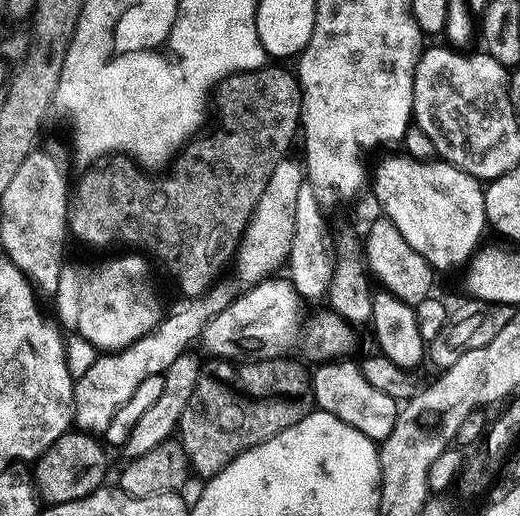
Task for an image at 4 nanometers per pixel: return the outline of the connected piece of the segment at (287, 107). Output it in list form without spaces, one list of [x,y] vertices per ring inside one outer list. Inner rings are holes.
[[[266,65],[264,67],[260,67],[259,69],[255,69],[254,71],[239,71],[236,75],[229,75],[228,77],[226,77],[226,79],[222,79],[221,82],[217,84],[215,90],[212,92],[211,95],[212,119],[214,115],[213,128],[211,128],[210,131],[208,131],[208,129],[202,130],[200,134],[198,134],[196,137],[190,138],[188,142],[186,142],[184,146],[180,148],[179,154],[176,156],[176,158],[178,157],[178,159],[175,160],[176,158],[174,158],[172,160],[172,163],[174,162],[173,168],[171,168],[170,171],[166,173],[166,175],[148,175],[147,172],[140,171],[140,169],[136,167],[136,165],[138,166],[138,164],[134,162],[134,160],[130,158],[130,156],[124,153],[114,153],[112,155],[106,155],[96,161],[90,162],[88,166],[86,166],[89,168],[87,168],[86,171],[82,173],[81,180],[79,180],[78,183],[76,180],[75,190],[72,192],[71,195],[71,206],[69,208],[69,235],[72,236],[72,238],[77,238],[78,241],[81,243],[86,243],[86,245],[89,247],[126,247],[126,249],[124,249],[126,252],[140,253],[142,256],[148,257],[150,260],[152,260],[154,264],[156,264],[155,262],[162,263],[162,265],[165,266],[167,270],[169,270],[170,277],[173,278],[175,282],[177,282],[178,289],[181,290],[183,294],[187,295],[186,297],[204,296],[206,292],[210,290],[210,288],[208,289],[208,287],[216,281],[217,274],[219,274],[220,271],[223,270],[229,262],[230,264],[234,262],[237,250],[241,246],[241,237],[245,233],[245,227],[247,226],[247,224],[249,224],[249,218],[253,216],[253,210],[256,209],[257,202],[261,197],[263,197],[263,191],[267,189],[267,183],[271,181],[271,175],[275,173],[275,165],[279,165],[279,161],[286,158],[286,156],[290,154],[289,146],[292,145],[293,138],[295,138],[296,135],[298,138],[299,135],[299,128],[301,126],[301,83],[297,80],[296,74],[294,74],[294,72],[290,70],[290,68],[288,71],[287,68],[283,67],[285,65],[277,66],[281,67],[272,67],[272,65]]]

